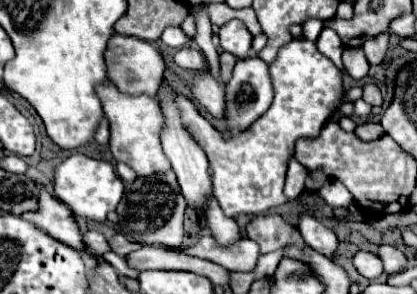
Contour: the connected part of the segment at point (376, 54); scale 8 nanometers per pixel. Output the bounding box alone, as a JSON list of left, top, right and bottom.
[363,32,389,64]

